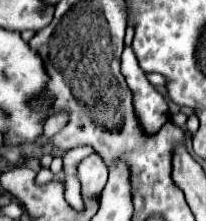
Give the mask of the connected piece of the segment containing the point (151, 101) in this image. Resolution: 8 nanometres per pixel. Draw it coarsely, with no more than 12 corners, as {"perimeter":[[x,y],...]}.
{"perimeter":[[131,45],[121,55],[121,73],[133,91],[145,131],[169,119],[167,101],[141,71]]}

